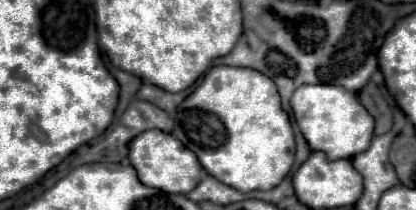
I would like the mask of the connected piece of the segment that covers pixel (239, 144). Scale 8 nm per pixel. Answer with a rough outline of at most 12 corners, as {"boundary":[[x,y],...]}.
{"boundary":[[212,67],[172,135],[242,193],[294,163],[276,85]]}

